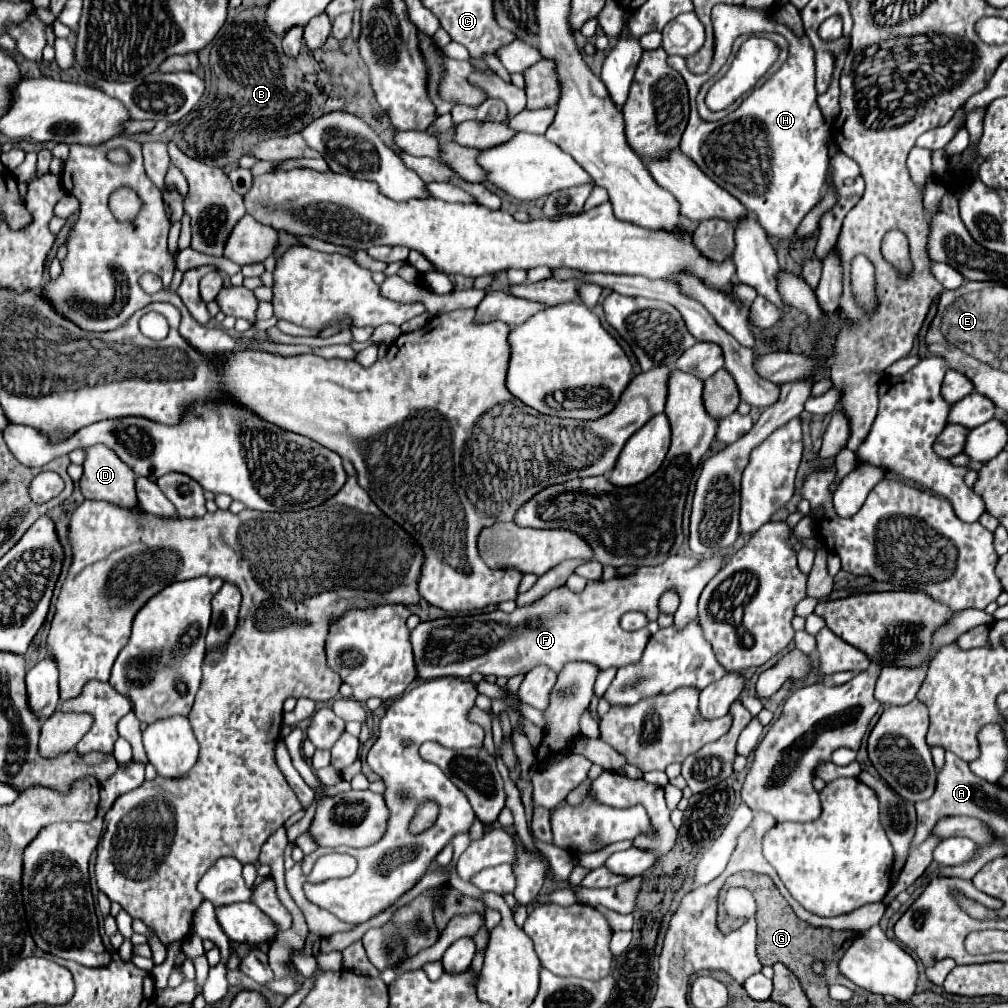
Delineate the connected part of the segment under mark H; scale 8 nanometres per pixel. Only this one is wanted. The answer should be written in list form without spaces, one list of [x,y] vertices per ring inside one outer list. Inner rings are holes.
[[[715,5],[713,13],[711,13],[711,21],[713,21],[713,33],[715,33],[715,53],[713,53],[713,61],[707,69],[707,73],[703,75],[693,75],[685,69],[685,59],[683,57],[667,57],[667,63],[673,65],[675,71],[681,73],[681,77],[687,83],[689,89],[689,99],[691,99],[691,115],[689,115],[689,123],[687,129],[683,133],[681,139],[681,151],[711,179],[715,181],[719,187],[723,187],[725,191],[729,191],[735,199],[739,199],[749,211],[753,211],[757,215],[759,225],[767,231],[769,237],[777,237],[777,239],[789,239],[789,241],[799,241],[795,231],[799,227],[799,223],[803,221],[803,217],[821,201],[823,197],[823,189],[825,189],[825,171],[829,161],[827,159],[827,151],[825,145],[829,141],[831,135],[831,125],[823,119],[821,109],[817,105],[817,91],[815,91],[815,65],[813,65],[813,47],[809,45],[809,39],[797,39],[793,35],[791,29],[787,29],[785,25],[777,25],[771,21],[771,11],[755,11],[755,9],[745,9],[745,7],[735,7],[735,5]],[[759,31],[775,31],[781,33],[787,43],[789,43],[789,57],[783,63],[783,67],[773,73],[761,87],[753,89],[753,93],[749,93],[741,105],[735,109],[735,117],[723,117],[719,121],[703,121],[697,113],[695,107],[695,95],[699,91],[699,87],[711,79],[711,73],[719,71],[723,67],[723,63],[727,61],[733,41],[743,35],[743,33],[759,33]]]

